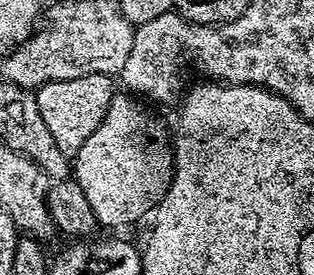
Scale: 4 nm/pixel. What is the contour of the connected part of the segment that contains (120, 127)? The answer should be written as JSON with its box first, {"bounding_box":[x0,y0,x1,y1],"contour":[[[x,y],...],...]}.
{"bounding_box":[74,92,174,227],"contour":[[[127,92],[113,93],[110,100],[110,108],[106,108],[106,116],[102,116],[102,124],[98,124],[98,128],[94,128],[94,132],[90,132],[90,140],[86,140],[86,144],[82,144],[82,148],[74,155],[74,177],[77,184],[82,188],[82,192],[86,192],[86,200],[90,204],[90,208],[94,212],[97,223],[101,227],[104,226],[128,226],[131,222],[139,220],[143,214],[151,215],[155,211],[156,206],[166,196],[166,192],[172,183],[172,172],[174,169],[174,159],[172,156],[172,142],[164,135],[162,127],[156,123],[156,118],[147,110],[143,101],[137,100],[133,95]]]}

